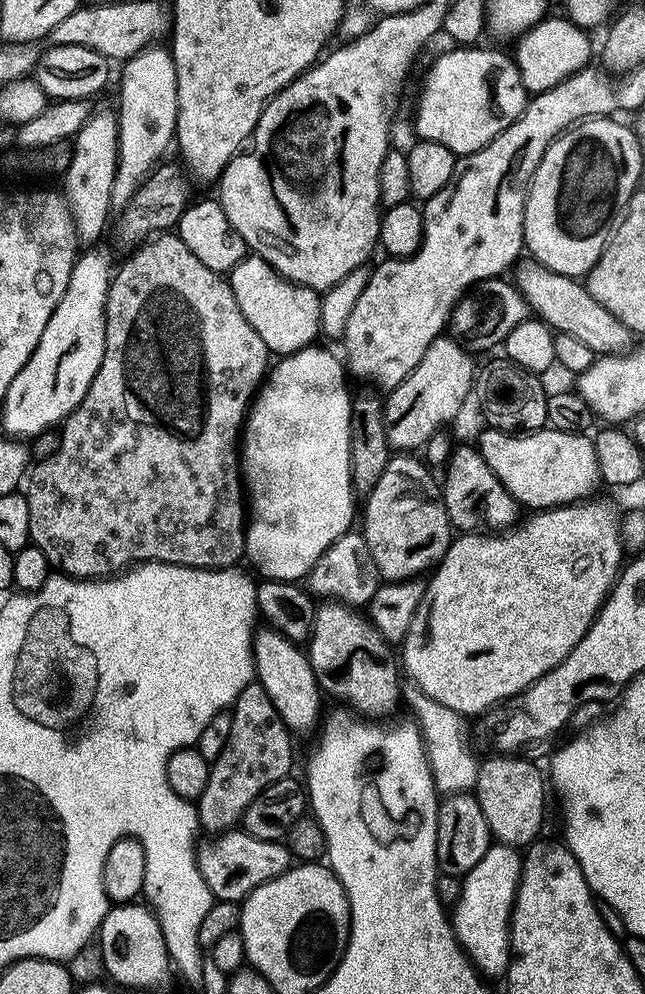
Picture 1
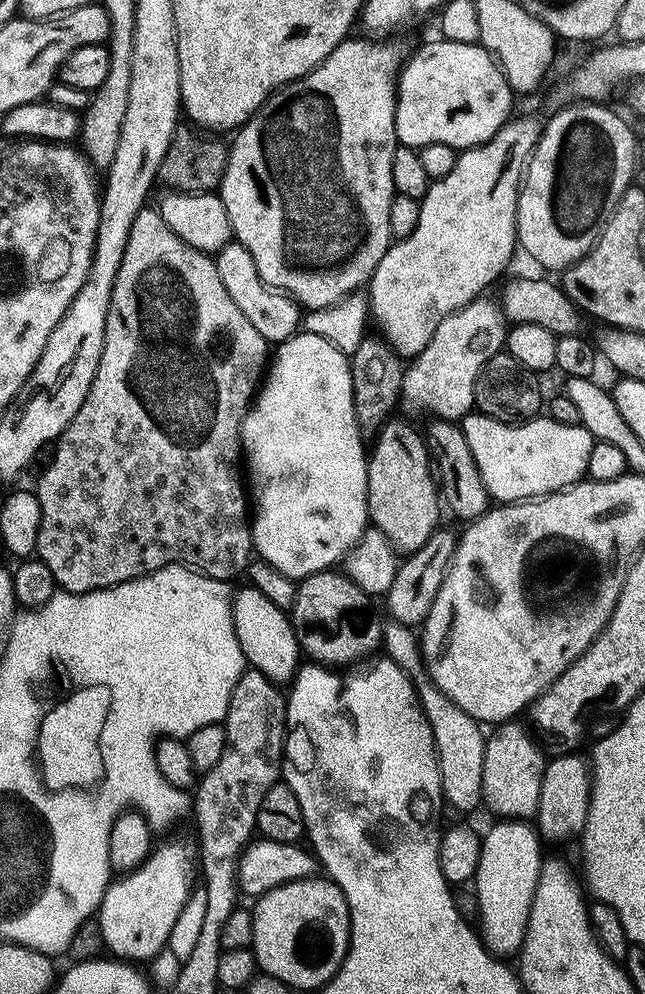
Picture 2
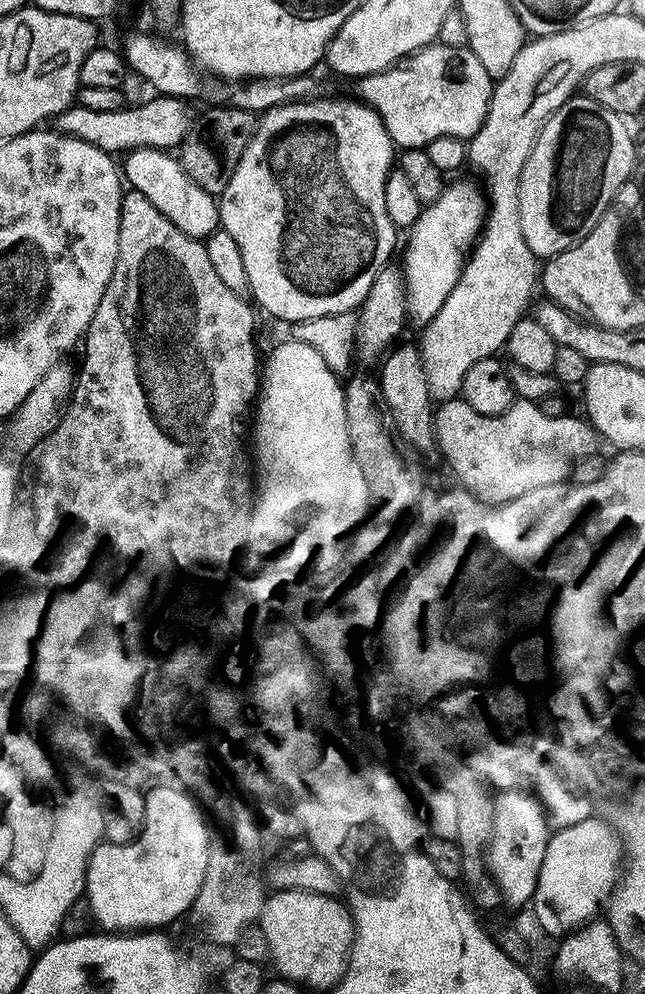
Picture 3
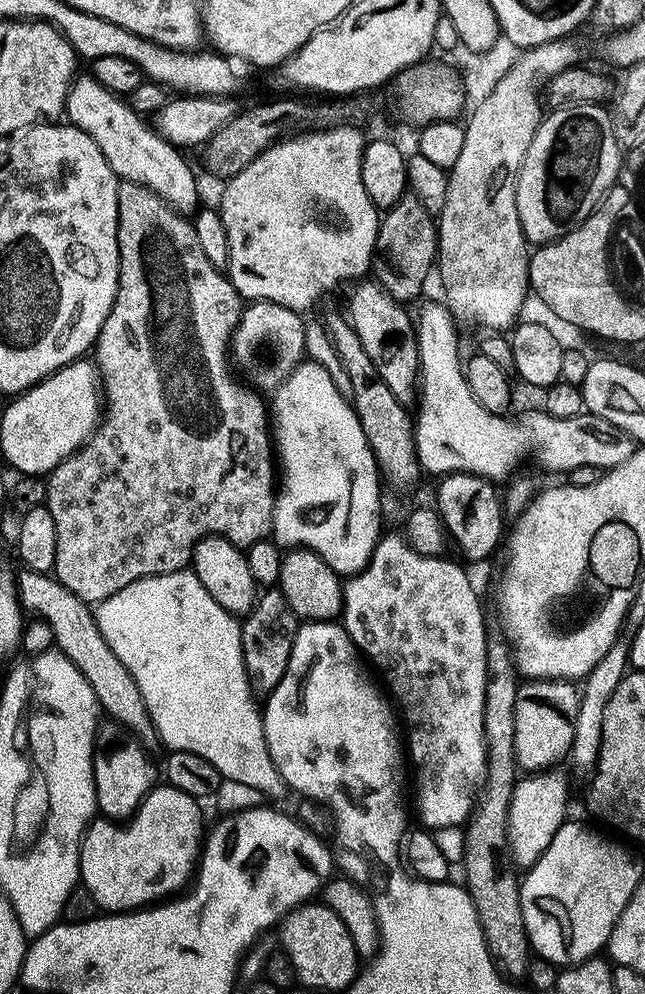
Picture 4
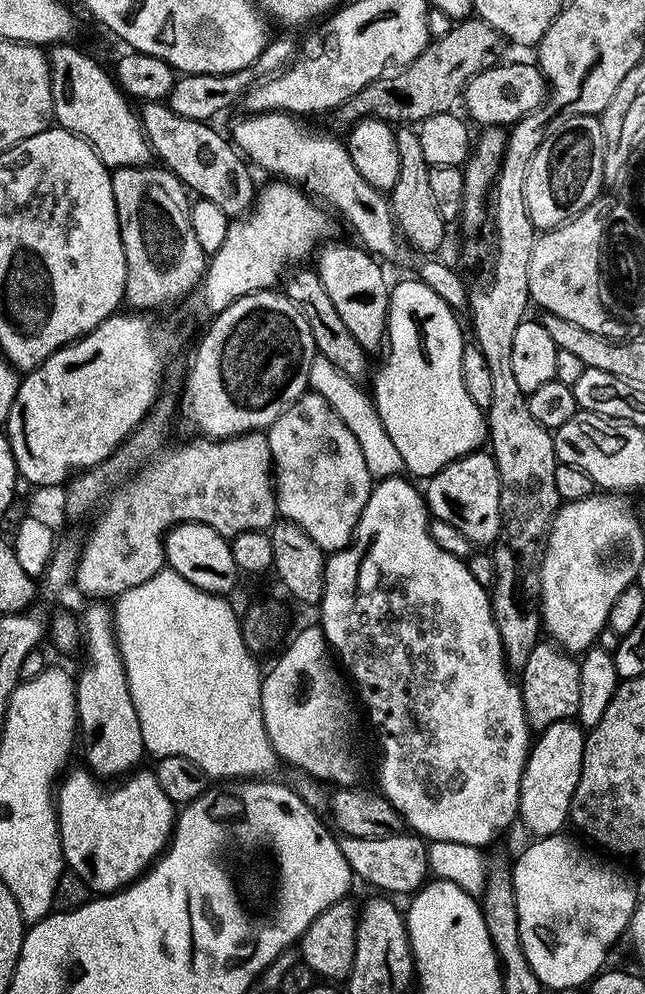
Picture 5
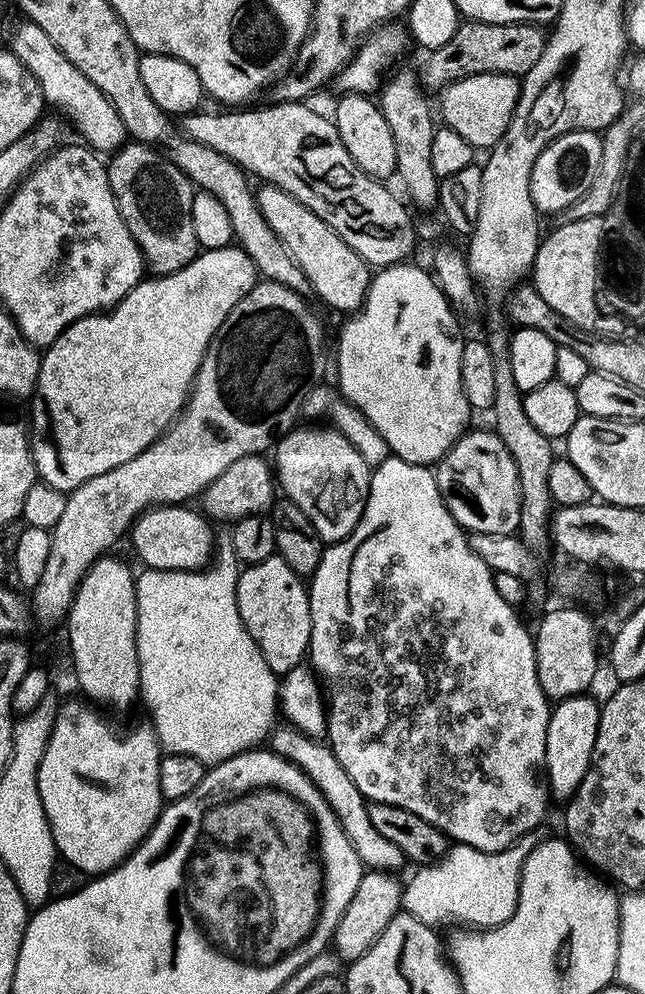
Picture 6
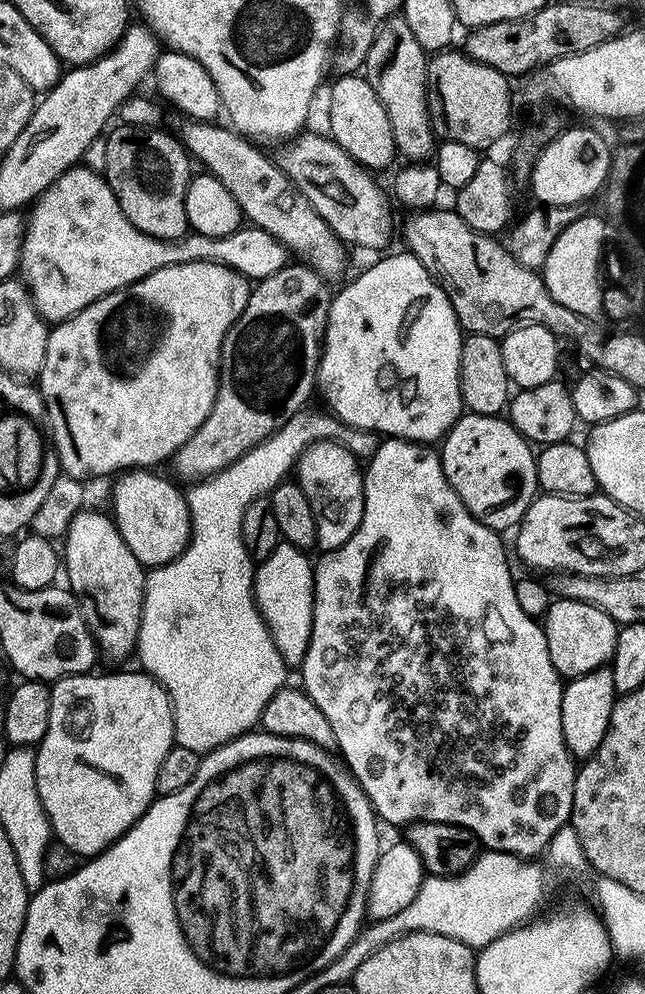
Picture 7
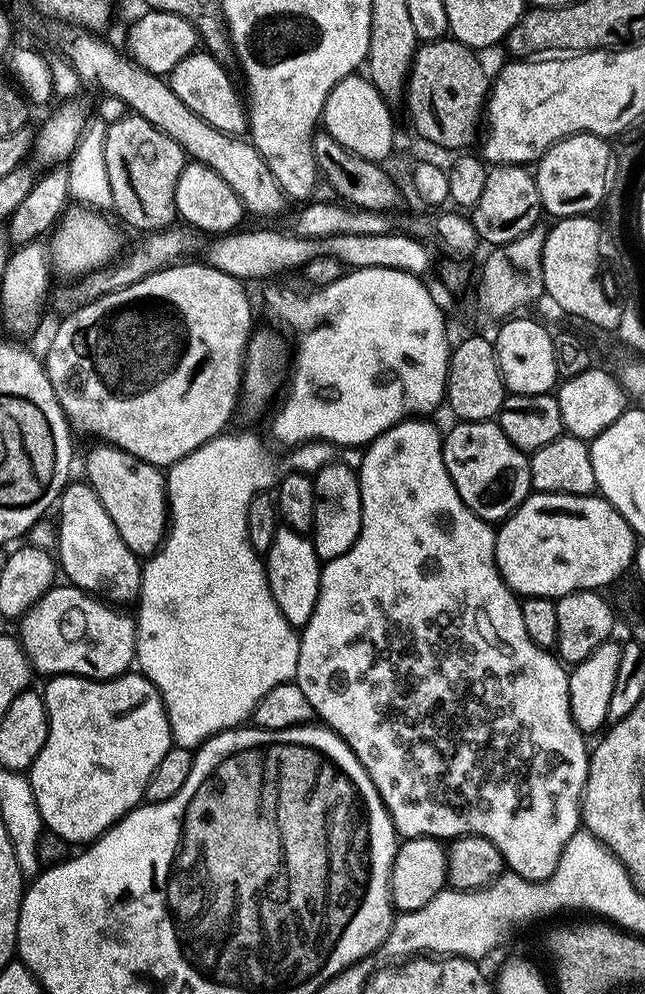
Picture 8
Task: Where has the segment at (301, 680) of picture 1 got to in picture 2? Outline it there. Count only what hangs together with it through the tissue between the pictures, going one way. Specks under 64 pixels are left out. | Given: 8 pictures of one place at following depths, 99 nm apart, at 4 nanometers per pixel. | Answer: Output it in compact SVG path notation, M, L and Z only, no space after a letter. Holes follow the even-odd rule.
M251 586L243 587L237 587L232 598L232 621L245 665L248 668L257 668L277 686L287 685L302 664L301 649L289 613L284 610L277 611L274 602L270 602L270 598L262 594L262 590Z

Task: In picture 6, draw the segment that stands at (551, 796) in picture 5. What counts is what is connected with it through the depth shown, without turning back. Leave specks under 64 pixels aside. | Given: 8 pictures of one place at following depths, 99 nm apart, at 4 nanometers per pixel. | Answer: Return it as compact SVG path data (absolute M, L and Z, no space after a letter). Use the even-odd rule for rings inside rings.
M588 694L569 696L551 709L546 726L546 750L543 771L551 795L561 802L575 796L582 778L592 761L594 742L598 734L601 705Z

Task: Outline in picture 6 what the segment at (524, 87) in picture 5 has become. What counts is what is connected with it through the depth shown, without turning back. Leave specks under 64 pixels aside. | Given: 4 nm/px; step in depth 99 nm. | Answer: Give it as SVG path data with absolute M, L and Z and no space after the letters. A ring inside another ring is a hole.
M474 74L473 76L456 80L439 93L440 108L438 104L438 112L439 115L440 112L444 115L443 123L447 125L447 127L454 129L458 134L462 134L462 138L466 138L466 142L470 142L473 149L480 150L480 148L484 148L483 150L488 150L491 149L491 147L498 142L498 139L502 138L502 134L506 132L506 128L512 120L513 114L516 112L521 91L521 81L512 75Z

